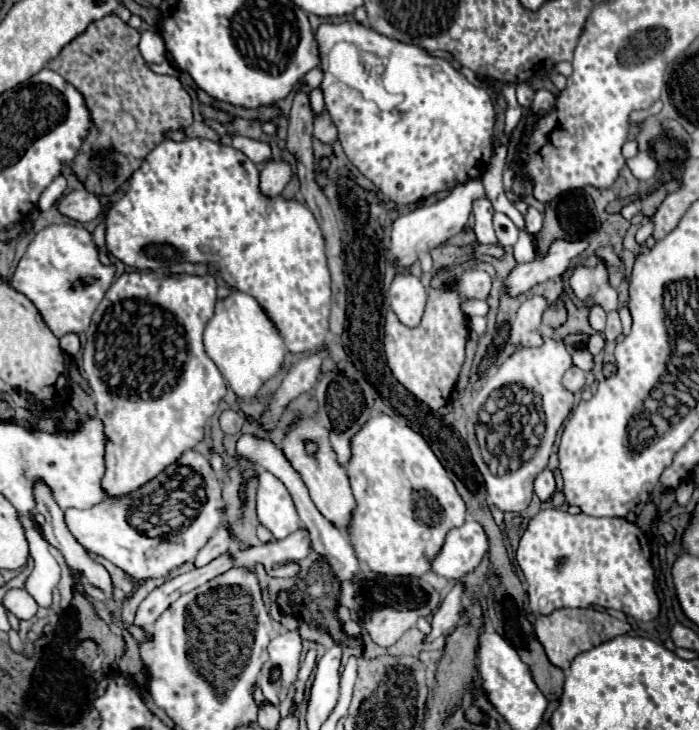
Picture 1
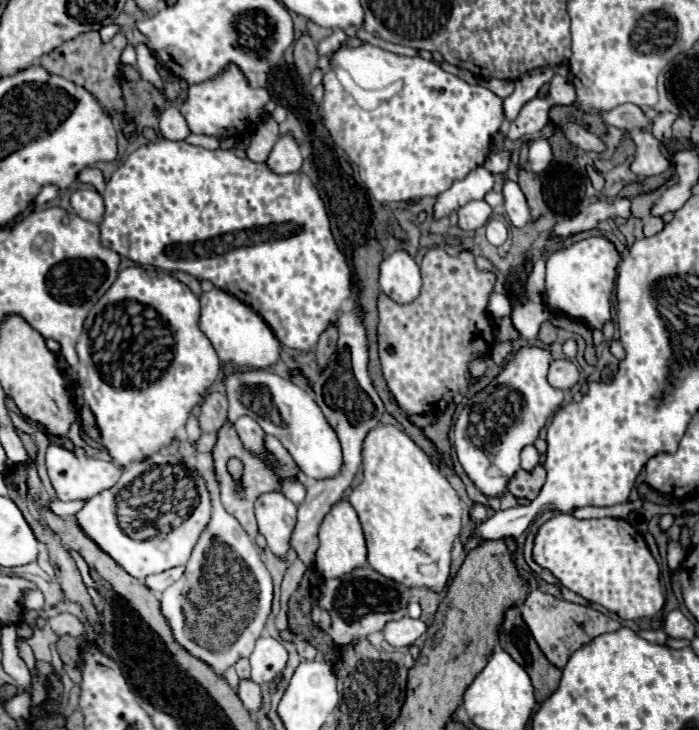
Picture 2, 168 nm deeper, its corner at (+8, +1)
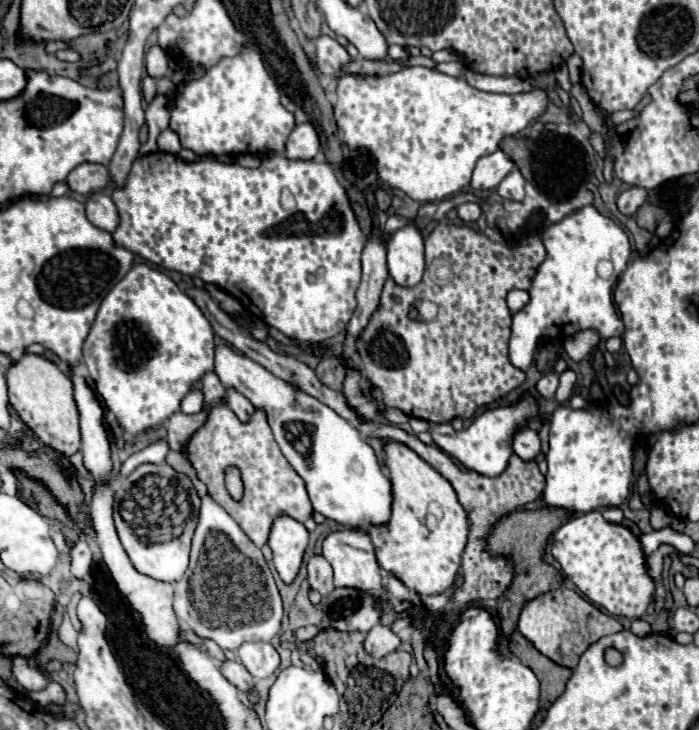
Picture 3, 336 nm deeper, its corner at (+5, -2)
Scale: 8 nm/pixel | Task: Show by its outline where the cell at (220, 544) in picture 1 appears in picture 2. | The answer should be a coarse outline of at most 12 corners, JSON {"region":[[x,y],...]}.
{"region":[[184,567],[146,577],[146,585],[164,591],[184,573]]}

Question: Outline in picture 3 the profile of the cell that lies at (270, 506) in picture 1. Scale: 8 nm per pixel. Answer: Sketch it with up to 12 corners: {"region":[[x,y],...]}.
{"region":[[289,516],[273,522],[269,546],[285,584],[295,580],[309,532]]}

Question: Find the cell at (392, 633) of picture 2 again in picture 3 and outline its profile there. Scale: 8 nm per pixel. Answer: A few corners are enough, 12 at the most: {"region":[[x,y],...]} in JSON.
{"region":[[377,624],[367,632],[363,648],[371,656],[397,650],[399,636]]}

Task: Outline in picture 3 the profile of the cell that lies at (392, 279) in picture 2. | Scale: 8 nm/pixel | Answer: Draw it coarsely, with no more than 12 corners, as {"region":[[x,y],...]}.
{"region":[[415,222],[387,246],[389,274],[399,286],[423,278],[423,234]]}

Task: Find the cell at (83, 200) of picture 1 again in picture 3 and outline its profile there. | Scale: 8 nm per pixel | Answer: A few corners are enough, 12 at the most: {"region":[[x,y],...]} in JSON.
{"region":[[93,192],[87,218],[113,232],[119,224],[115,202],[107,192]]}

